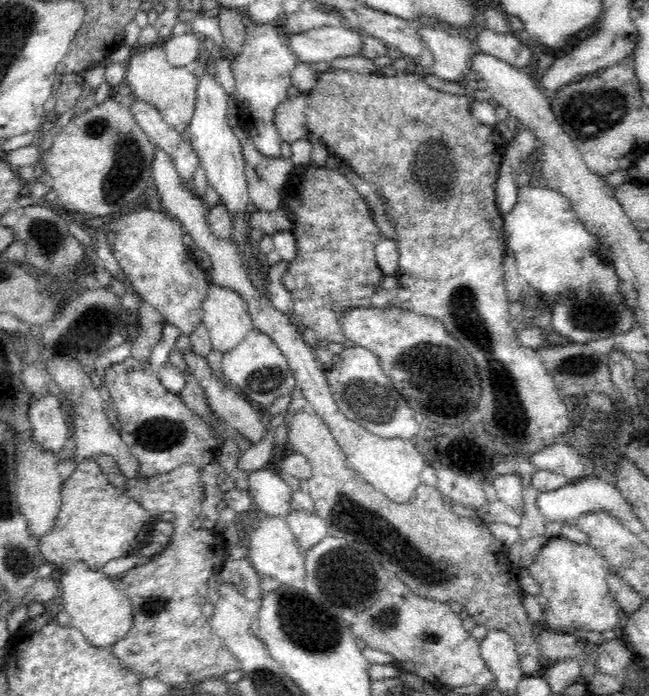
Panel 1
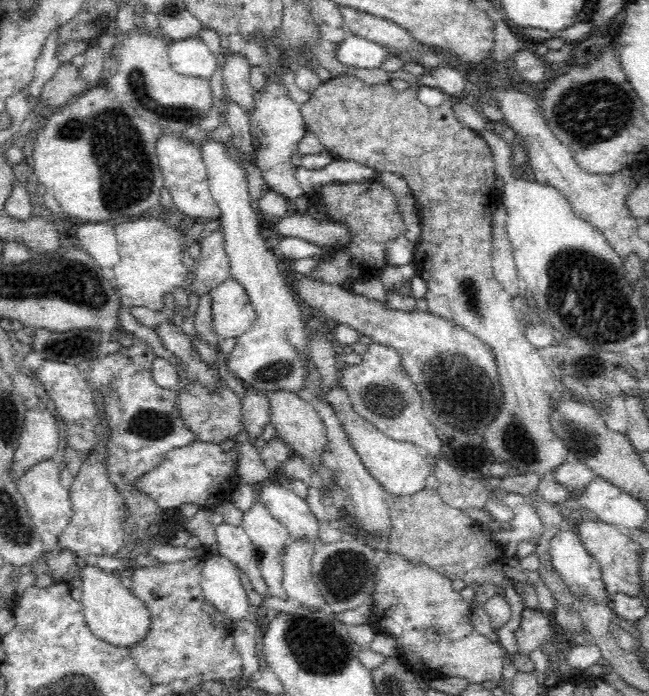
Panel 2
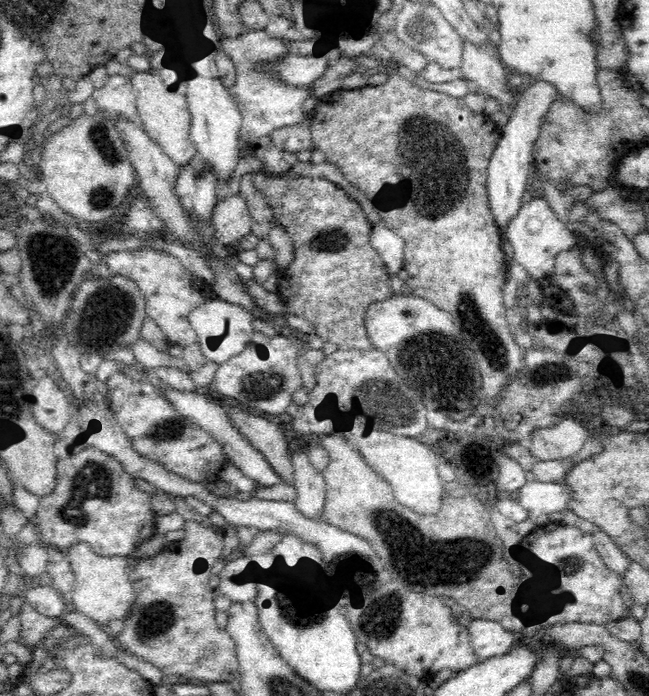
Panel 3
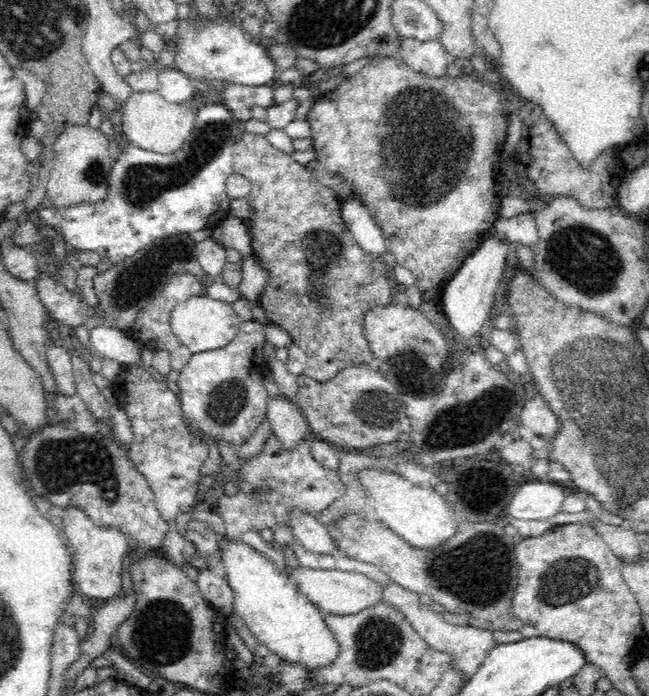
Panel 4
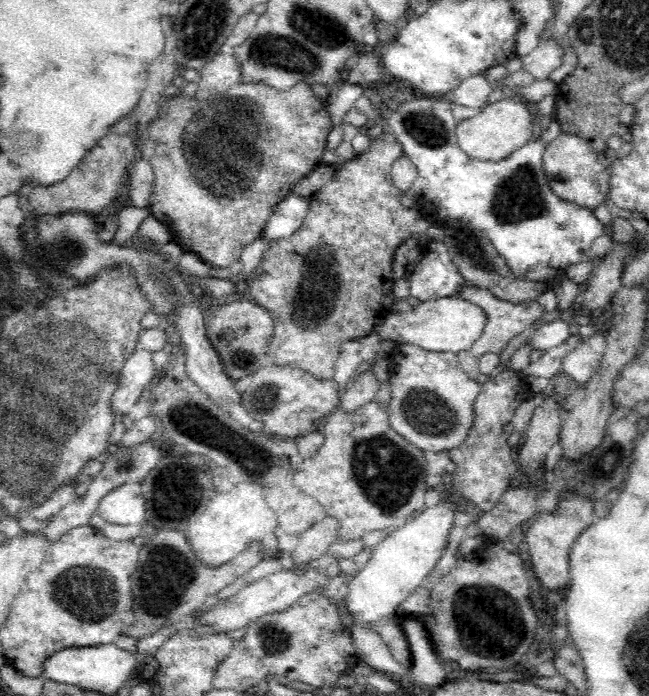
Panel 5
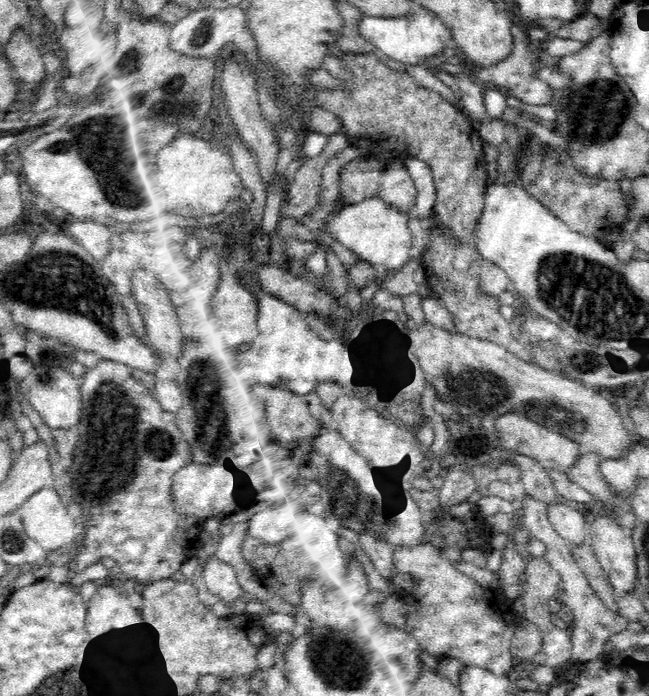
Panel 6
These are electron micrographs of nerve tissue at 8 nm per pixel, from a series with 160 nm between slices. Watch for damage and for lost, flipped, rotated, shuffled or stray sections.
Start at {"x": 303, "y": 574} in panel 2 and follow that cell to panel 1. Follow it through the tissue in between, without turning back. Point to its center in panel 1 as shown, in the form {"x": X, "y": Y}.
{"x": 309, "y": 529}

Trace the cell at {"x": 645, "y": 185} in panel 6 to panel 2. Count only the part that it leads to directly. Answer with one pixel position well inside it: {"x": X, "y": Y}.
{"x": 648, "y": 199}

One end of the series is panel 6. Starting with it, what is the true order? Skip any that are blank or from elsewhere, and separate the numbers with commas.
6, 2, 1, 3, 4, 5

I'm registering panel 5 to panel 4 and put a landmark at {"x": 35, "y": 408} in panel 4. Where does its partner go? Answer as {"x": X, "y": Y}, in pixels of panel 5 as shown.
{"x": 614, "y": 419}

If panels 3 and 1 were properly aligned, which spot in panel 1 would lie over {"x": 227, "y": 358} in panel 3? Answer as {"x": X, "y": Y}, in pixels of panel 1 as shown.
{"x": 226, "y": 353}

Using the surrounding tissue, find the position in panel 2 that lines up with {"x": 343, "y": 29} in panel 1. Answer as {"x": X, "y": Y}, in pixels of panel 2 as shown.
{"x": 344, "y": 42}

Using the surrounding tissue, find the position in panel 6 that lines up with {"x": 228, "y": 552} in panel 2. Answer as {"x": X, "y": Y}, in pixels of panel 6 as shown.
{"x": 237, "y": 558}

